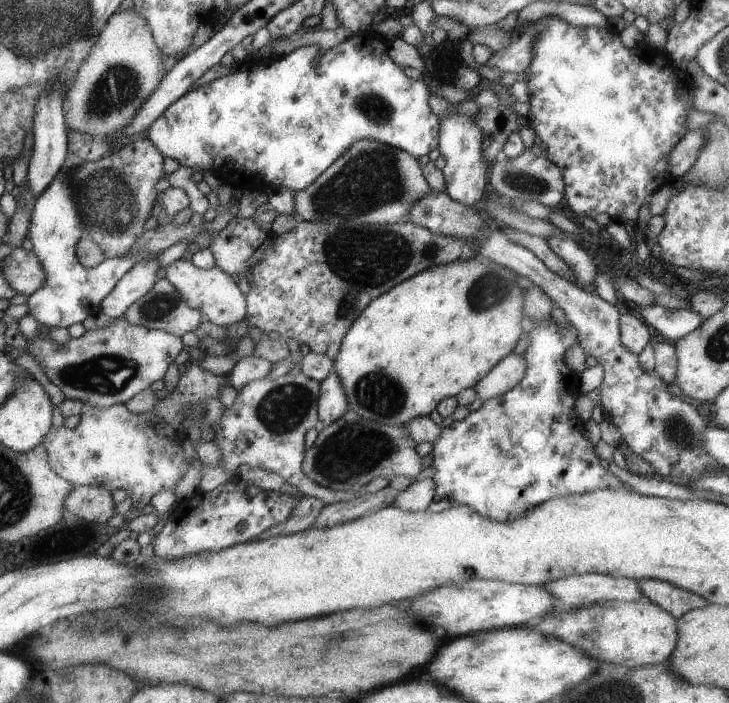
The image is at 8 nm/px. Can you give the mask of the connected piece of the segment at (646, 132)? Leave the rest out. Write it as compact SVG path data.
M548 16L547 21L539 26L536 31L537 39L533 44L533 57L529 64L530 76L527 81L528 90L530 92L530 110L528 120L531 128L535 130L535 134L540 136L542 146L544 148L545 157L553 162L562 171L565 180L565 198L566 204L570 207L572 215L589 216L596 218L598 214L606 212L612 221L626 224L628 220L636 220L638 218L638 210L642 206L642 202L662 186L664 178L666 178L666 160L670 160L670 154L675 146L686 136L686 121L688 114L695 109L693 104L683 102L678 99L678 88L687 85L690 87L690 78L686 72L680 70L674 65L670 56L660 49L651 47L646 42L639 42L630 50L620 42L618 33L612 33L605 27L581 27L569 24L560 17Z

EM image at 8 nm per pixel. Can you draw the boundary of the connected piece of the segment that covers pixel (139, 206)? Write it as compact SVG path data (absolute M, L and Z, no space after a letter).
M138 138L97 161L85 162L66 173L75 191L85 233L104 251L106 258L126 256L146 231L145 222L156 212L154 205L159 193L154 184L164 176L164 158L151 139Z

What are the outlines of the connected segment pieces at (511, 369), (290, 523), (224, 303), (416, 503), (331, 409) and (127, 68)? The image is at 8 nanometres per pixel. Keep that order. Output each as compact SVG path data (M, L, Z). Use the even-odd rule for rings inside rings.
M514 352L509 354L475 384L477 397L485 401L502 396L522 380L526 369L527 364L523 354Z
M303 497L297 505L292 508L290 516L281 523L275 524L261 532L259 535L251 538L251 541L262 541L278 535L293 535L294 533L306 530L313 526L314 519L321 512L322 507L326 505L316 497Z
M178 259L166 266L167 279L177 288L178 294L193 309L198 309L205 320L216 326L229 327L240 320L244 320L247 314L247 298L240 291L235 280L220 267L201 269L192 261Z
M416 479L406 490L397 493L390 506L406 512L423 511L433 502L435 494L435 482L432 479Z
M334 369L330 371L326 378L322 379L320 386L322 388L319 400L319 415L324 426L328 426L349 410L349 402L340 377Z
M134 7L112 14L96 36L95 45L80 65L78 74L67 81L65 125L69 133L108 138L134 120L135 114L162 84L168 70L150 23Z

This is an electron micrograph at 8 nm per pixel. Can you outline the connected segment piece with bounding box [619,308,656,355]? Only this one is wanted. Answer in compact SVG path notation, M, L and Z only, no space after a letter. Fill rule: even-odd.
M628 308L623 310L619 326L622 328L624 346L634 355L639 355L644 347L656 337L650 326Z

